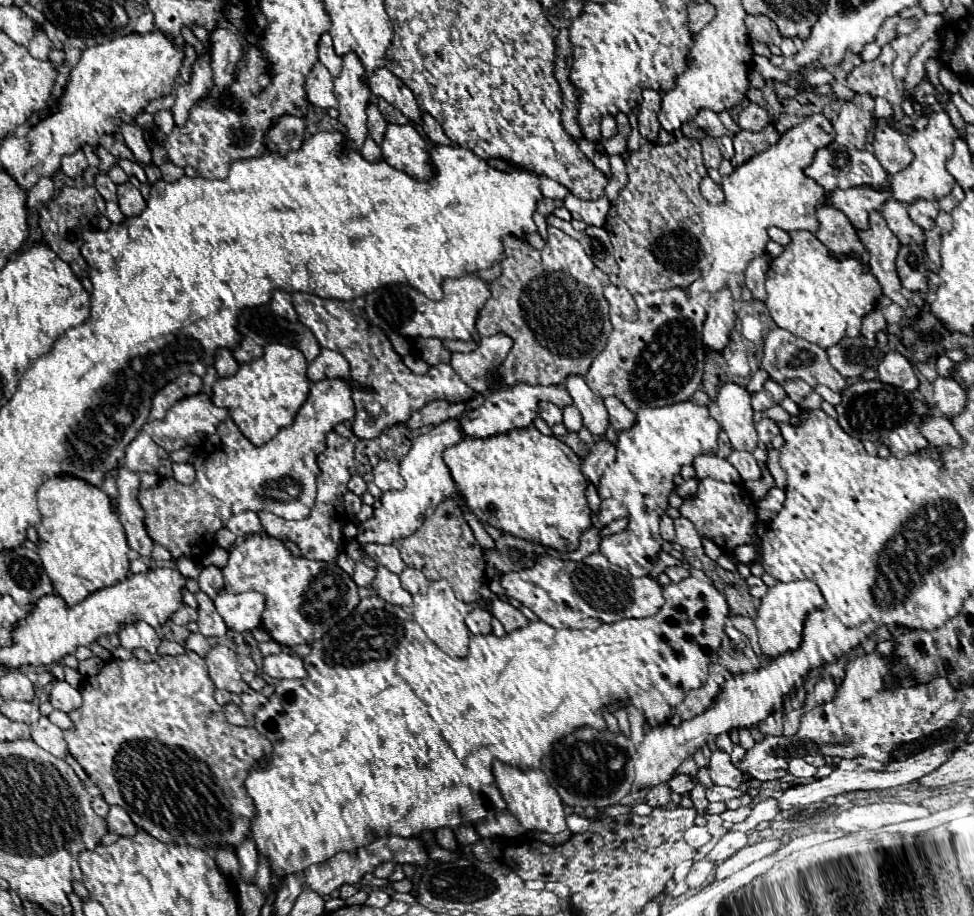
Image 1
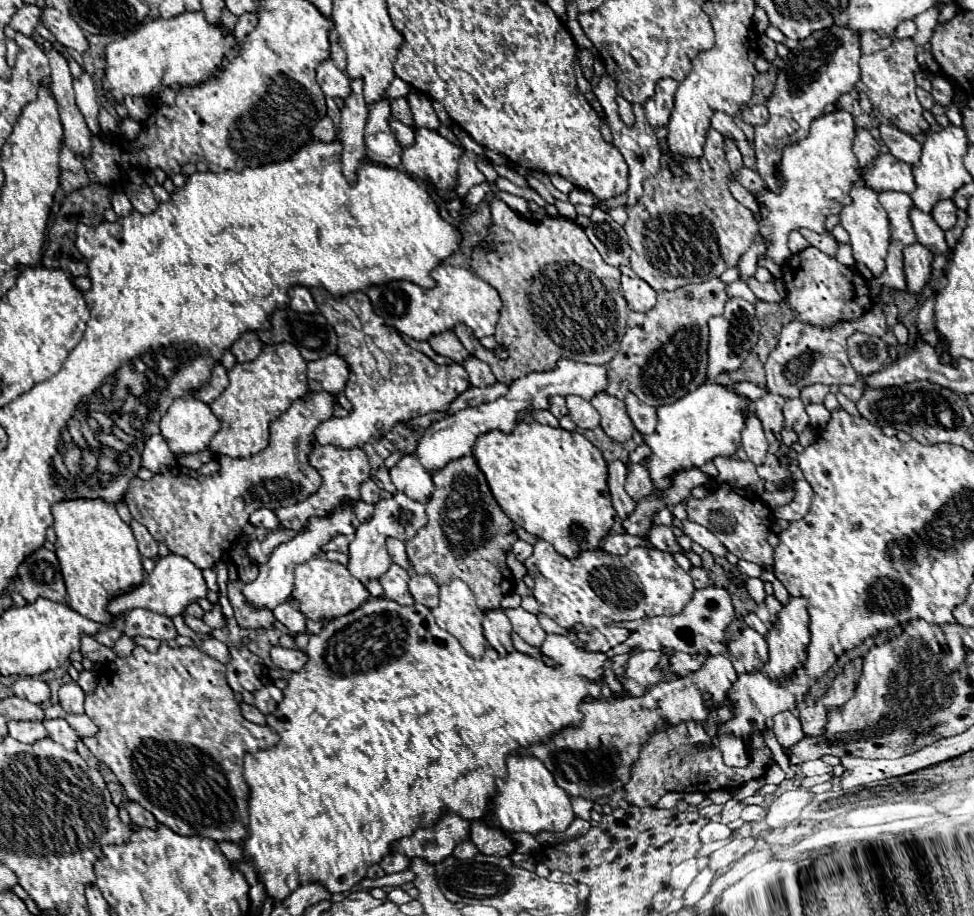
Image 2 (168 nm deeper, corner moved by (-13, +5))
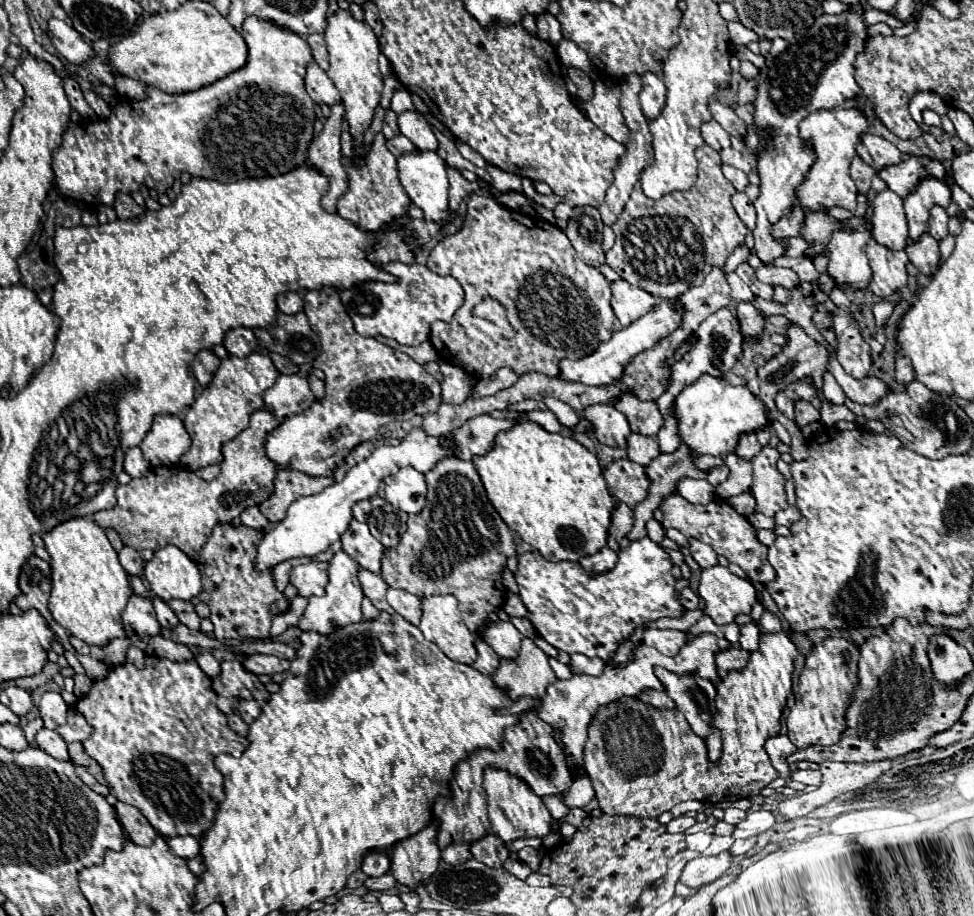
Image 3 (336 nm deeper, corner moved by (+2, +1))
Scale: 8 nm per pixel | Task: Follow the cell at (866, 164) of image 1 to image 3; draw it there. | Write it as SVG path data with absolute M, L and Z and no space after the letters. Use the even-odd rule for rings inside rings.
M910 157L908 161L902 161L900 165L884 167L878 171L880 179L892 189L898 197L906 197L916 189L916 185L926 177L938 177L942 179L946 175L946 167L942 161L928 159L928 157Z

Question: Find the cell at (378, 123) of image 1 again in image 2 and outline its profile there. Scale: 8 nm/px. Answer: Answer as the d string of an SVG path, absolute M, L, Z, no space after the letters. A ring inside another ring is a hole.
M393 117L389 119L389 125L391 125L391 131L395 133L401 147L411 147L411 143L415 143L415 129L413 127L407 127Z

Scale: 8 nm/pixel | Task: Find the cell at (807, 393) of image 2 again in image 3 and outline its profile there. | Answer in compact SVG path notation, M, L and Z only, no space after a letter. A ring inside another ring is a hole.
M798 399L794 403L794 413L796 413L796 425L804 427L804 423L812 423L812 421L820 421L820 413L816 407L812 407L812 403Z

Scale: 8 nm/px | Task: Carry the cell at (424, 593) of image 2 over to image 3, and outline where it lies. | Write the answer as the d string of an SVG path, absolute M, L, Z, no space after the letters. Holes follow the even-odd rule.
M388 589L388 603L396 613L400 613L404 619L408 619L412 625L420 623L422 615L422 601L420 597L412 595L406 589Z

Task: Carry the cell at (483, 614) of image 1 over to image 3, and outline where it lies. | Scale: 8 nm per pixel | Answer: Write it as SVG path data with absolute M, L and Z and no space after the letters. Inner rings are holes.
M480 635L480 643L478 643L478 659L472 663L472 667L476 667L478 671L484 671L484 673L494 673L496 667L498 667L498 655L496 651L486 643L486 639Z

